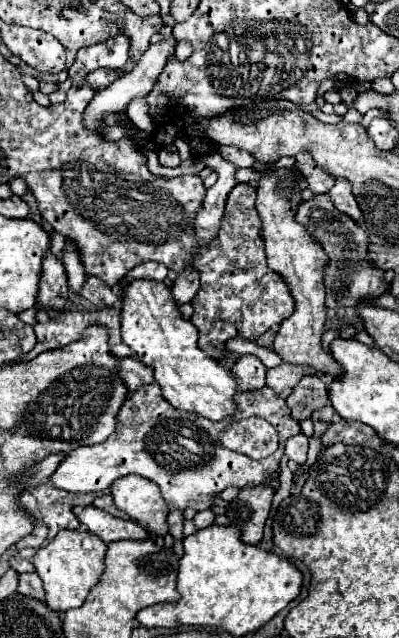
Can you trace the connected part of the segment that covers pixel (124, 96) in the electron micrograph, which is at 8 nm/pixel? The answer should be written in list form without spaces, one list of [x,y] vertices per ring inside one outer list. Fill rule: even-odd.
[[[162,38],[158,44],[150,44],[148,52],[142,56],[142,60],[128,72],[124,74],[122,78],[118,78],[114,84],[110,84],[108,88],[104,90],[98,90],[94,100],[90,102],[90,106],[86,108],[86,116],[84,116],[84,126],[90,128],[90,130],[96,130],[100,134],[104,134],[108,140],[120,140],[122,136],[126,136],[128,132],[122,130],[122,128],[108,128],[104,126],[104,116],[110,114],[110,112],[120,112],[120,110],[126,110],[126,106],[130,104],[130,100],[134,98],[146,98],[148,92],[152,92],[154,84],[158,82],[158,76],[160,72],[164,70],[166,62],[170,60],[170,56],[174,54],[174,48],[176,48],[176,40],[174,38]]]

